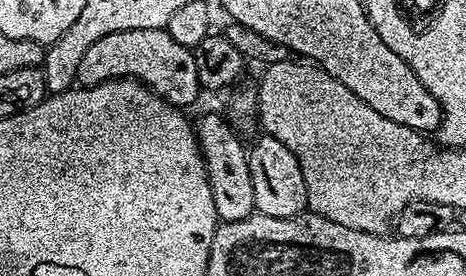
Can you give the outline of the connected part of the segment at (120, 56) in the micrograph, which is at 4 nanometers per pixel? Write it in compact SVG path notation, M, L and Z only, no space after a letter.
M123 29L119 33L107 33L107 37L99 37L99 41L95 41L91 49L87 49L83 61L79 61L77 83L92 85L105 83L108 79L136 79L138 83L161 96L165 102L182 109L189 109L197 99L197 91L199 92L192 50L177 44L166 29Z

